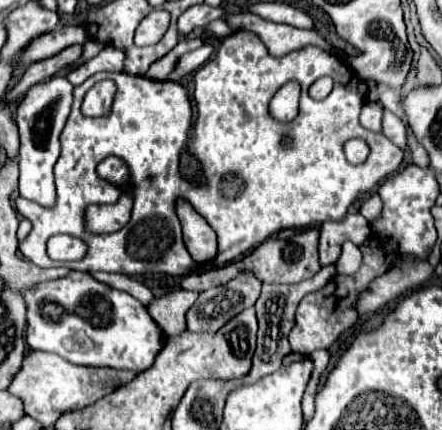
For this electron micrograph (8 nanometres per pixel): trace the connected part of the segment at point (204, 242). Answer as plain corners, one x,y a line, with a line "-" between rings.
183,200
177,204
177,216
183,226
183,240
187,252
195,262
209,262
217,254
217,238
209,224

